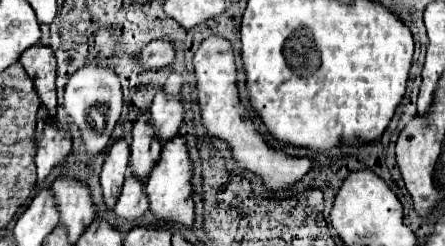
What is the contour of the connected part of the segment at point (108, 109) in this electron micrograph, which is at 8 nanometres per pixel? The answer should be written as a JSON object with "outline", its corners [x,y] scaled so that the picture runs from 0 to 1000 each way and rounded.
{"outline":[[[191,264],[173,297],[164,297],[146,354],[142,435],[146,435],[155,500],[182,541],[196,646],[209,654],[240,598],[254,516],[267,492],[272,435],[276,435],[272,337],[267,337],[263,305],[254,297],[254,280],[227,272],[227,264]]]}

